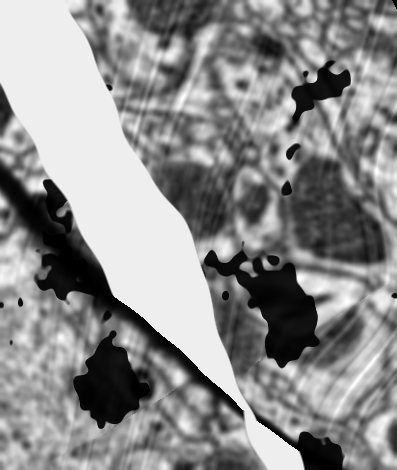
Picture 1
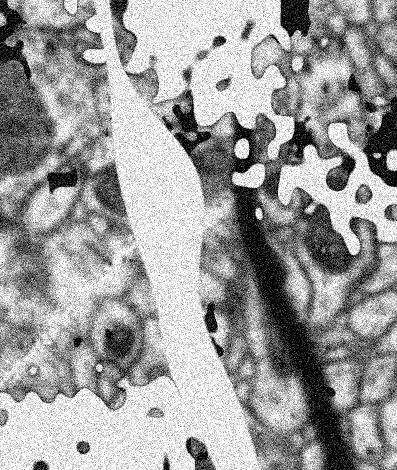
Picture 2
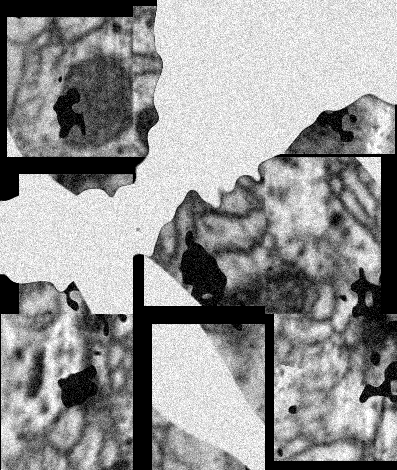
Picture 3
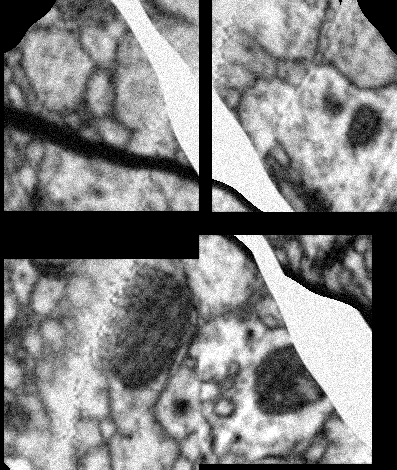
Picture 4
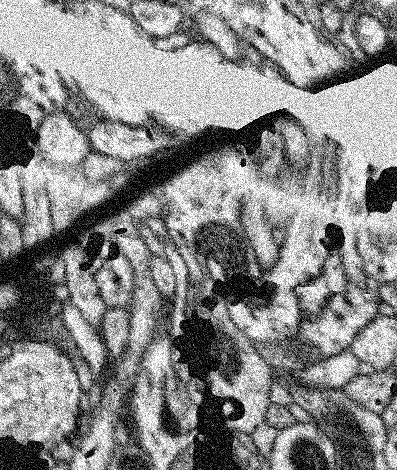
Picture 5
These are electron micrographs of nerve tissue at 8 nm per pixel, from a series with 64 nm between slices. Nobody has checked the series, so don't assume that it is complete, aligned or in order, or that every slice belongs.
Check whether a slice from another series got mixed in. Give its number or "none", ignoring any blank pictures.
4

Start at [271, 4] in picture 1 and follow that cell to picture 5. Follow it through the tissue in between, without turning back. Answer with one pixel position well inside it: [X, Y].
[372, 36]

